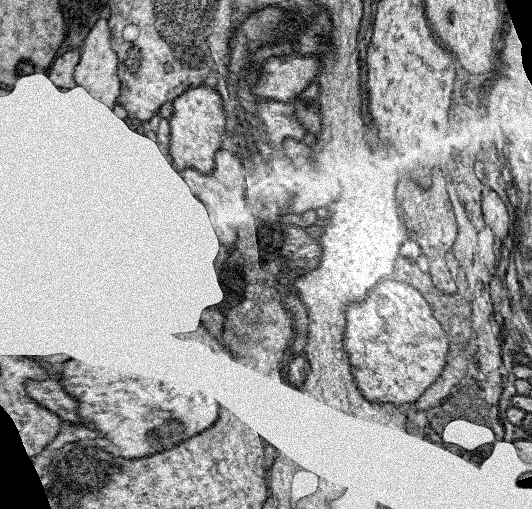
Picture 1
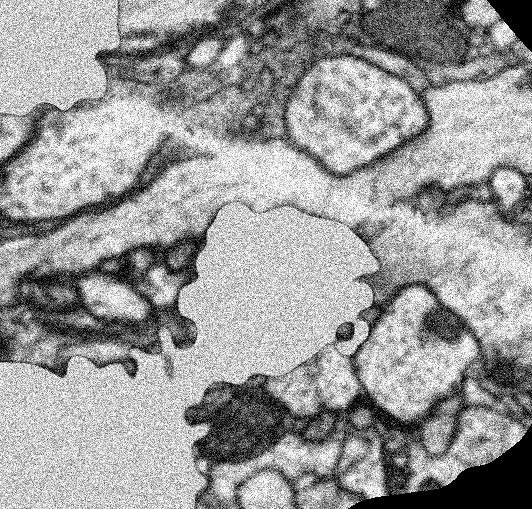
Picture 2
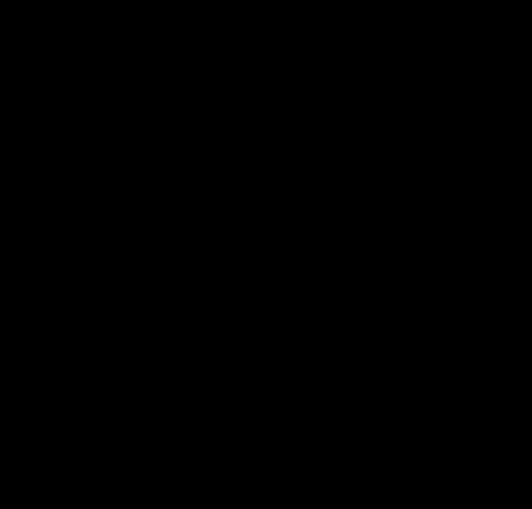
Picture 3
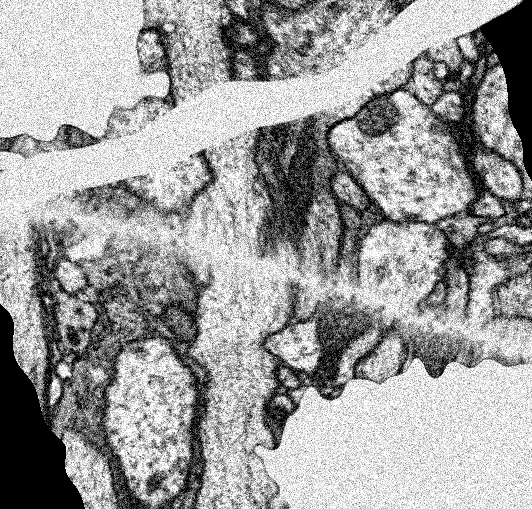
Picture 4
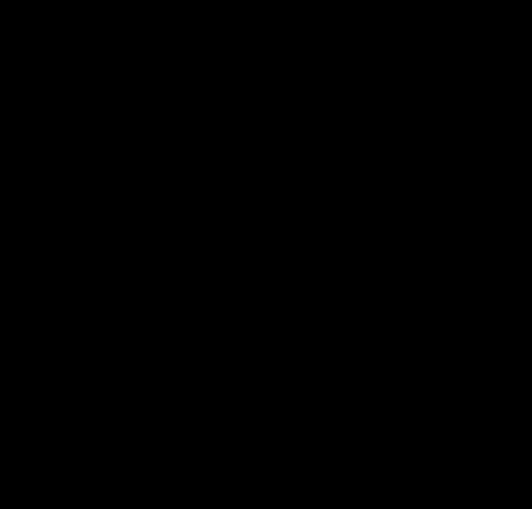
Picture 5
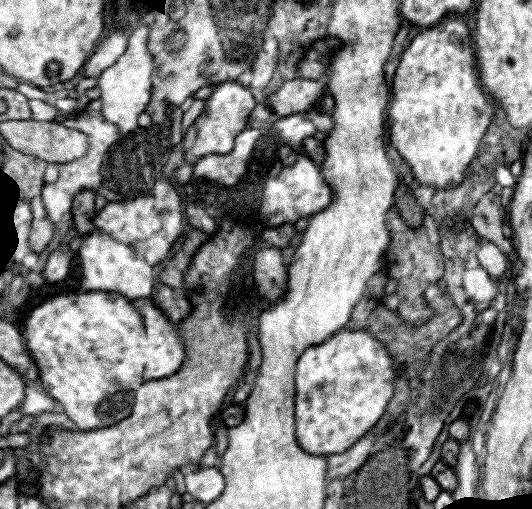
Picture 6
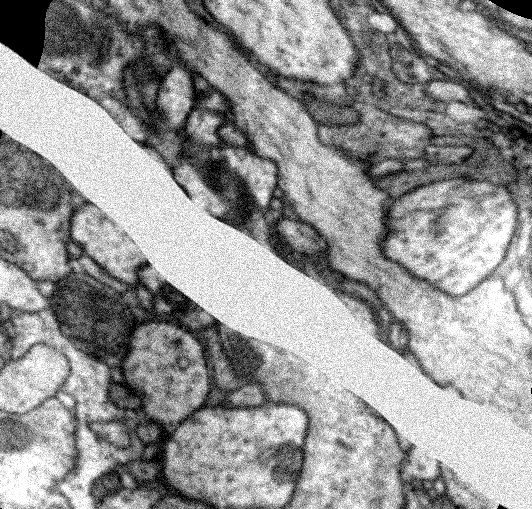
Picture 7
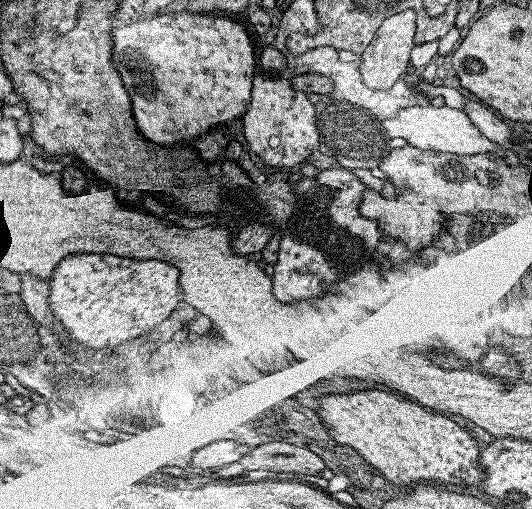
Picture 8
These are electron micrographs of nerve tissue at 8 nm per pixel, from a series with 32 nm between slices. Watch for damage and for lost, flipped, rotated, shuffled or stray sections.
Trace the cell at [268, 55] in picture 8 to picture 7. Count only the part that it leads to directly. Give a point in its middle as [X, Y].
[146, 432]

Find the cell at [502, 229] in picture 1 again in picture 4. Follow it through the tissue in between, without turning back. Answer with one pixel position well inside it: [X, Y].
[70, 276]

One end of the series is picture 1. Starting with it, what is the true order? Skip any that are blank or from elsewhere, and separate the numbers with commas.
1, 7, 2, 6, 8, 4

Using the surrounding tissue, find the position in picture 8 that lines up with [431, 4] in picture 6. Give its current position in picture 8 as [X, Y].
[500, 461]

